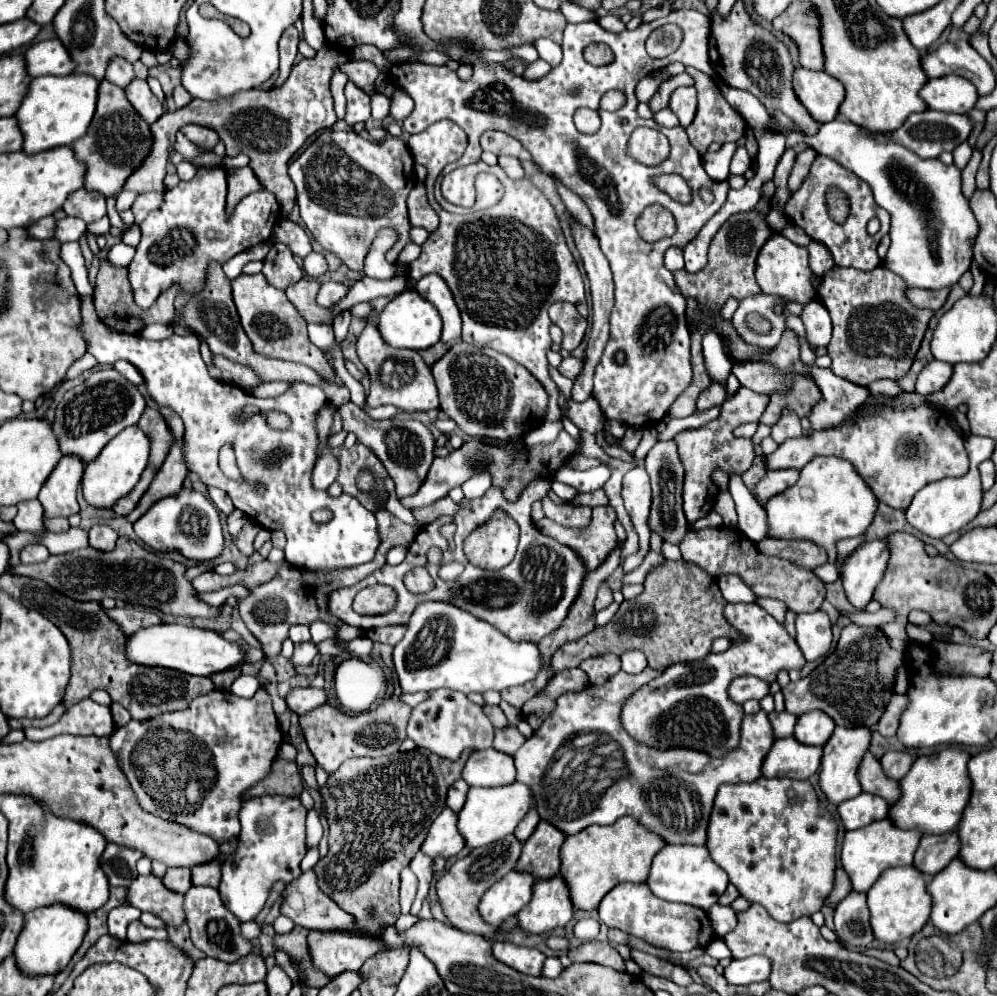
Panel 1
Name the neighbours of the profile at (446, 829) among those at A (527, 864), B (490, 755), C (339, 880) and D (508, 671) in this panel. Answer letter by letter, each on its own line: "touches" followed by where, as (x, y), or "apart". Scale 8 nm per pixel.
A: apart
B: apart
C: touches (430, 827)
D: apart

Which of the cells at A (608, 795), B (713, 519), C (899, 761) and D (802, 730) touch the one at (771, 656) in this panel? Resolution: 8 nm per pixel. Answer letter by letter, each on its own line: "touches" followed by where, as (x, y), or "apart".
A: touches (675, 746)
B: apart
C: apart
D: apart

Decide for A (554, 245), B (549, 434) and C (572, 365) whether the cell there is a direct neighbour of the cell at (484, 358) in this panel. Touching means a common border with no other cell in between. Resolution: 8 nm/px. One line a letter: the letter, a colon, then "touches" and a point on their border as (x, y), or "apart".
A: touches (519, 363)
B: touches (530, 429)
C: apart

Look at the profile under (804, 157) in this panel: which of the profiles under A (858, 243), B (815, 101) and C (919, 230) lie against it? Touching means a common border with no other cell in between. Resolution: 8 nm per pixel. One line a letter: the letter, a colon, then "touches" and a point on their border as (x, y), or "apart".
A: touches (807, 176)
B: apart
C: touches (814, 149)

